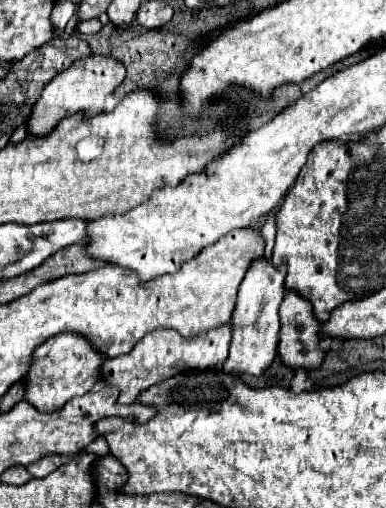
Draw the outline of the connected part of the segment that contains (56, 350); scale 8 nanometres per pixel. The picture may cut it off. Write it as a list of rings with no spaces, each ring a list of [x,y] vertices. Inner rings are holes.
[[[62,333],[56,337],[50,337],[46,343],[42,343],[34,355],[28,373],[24,375],[24,399],[34,405],[38,411],[56,411],[66,401],[84,395],[92,389],[92,385],[100,379],[100,367],[102,357],[100,353],[86,343],[80,335]]]

